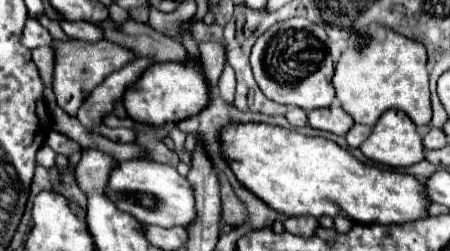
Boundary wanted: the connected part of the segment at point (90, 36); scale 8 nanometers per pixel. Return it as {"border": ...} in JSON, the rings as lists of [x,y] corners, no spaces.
{"border":[[[61,20],[61,30],[71,36],[71,38],[81,38],[81,40],[87,40],[87,42],[99,42],[103,40],[103,30],[97,28],[95,24],[91,22],[69,22],[69,20]]]}

